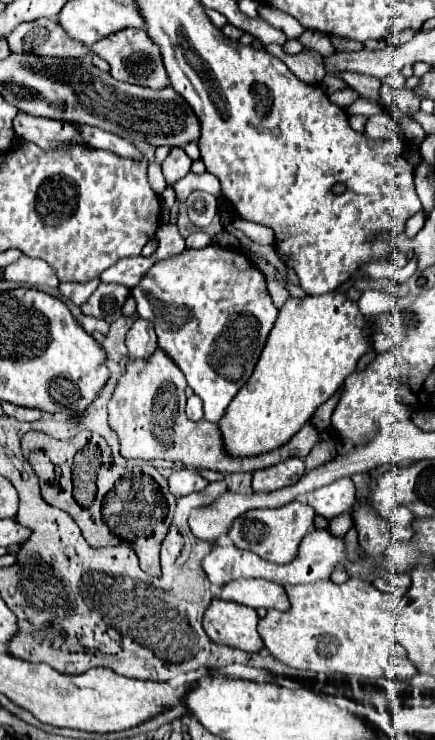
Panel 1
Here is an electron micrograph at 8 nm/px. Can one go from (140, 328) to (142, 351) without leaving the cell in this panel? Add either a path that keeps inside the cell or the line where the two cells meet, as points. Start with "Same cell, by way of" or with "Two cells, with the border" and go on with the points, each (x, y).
Same cell, by way of (140, 340)

